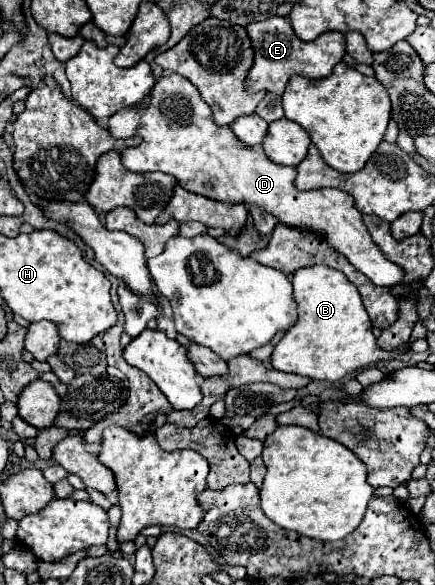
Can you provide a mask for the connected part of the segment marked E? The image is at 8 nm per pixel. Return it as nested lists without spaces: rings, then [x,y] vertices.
[[[269,17],[265,21],[255,21],[245,27],[253,45],[253,65],[245,79],[245,89],[249,93],[257,93],[261,89],[281,95],[291,75],[301,75],[307,79],[323,79],[329,77],[333,67],[345,55],[345,37],[337,31],[327,31],[319,35],[315,41],[303,43],[293,33],[287,17]]]

